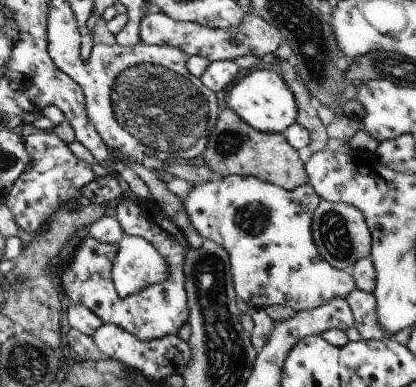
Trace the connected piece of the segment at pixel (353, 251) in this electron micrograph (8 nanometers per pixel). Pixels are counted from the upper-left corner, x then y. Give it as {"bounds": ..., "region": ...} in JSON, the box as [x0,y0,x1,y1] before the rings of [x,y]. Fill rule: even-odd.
{"bounds":[311,200,370,273],"region":[[[320,200],[311,216],[311,235],[321,258],[332,267],[350,273],[353,264],[370,254],[370,231],[360,209],[343,202]]]}

